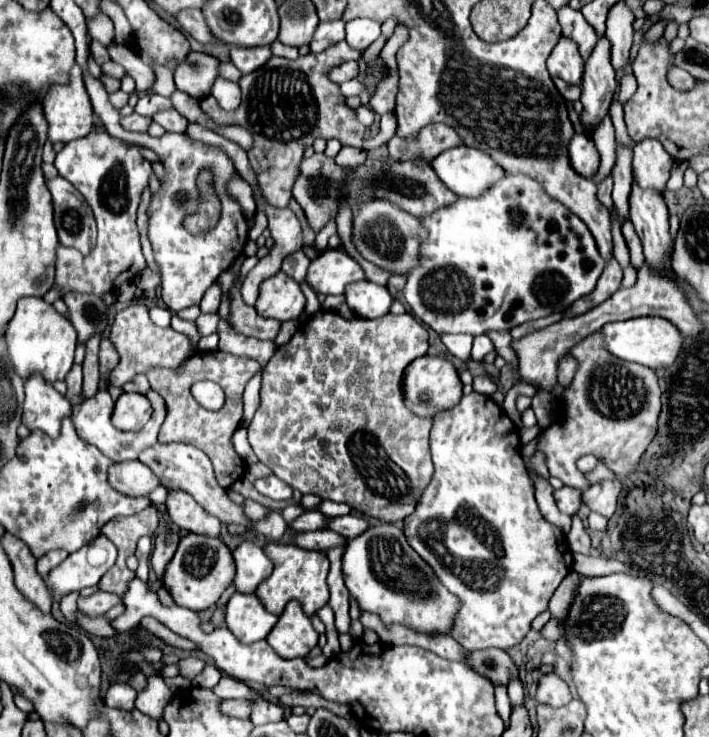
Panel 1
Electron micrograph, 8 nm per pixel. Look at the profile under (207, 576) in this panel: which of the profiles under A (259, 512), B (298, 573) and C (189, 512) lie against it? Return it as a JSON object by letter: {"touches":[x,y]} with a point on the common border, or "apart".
{"A":"apart","B":"apart","C":{"touches":[204,535]}}

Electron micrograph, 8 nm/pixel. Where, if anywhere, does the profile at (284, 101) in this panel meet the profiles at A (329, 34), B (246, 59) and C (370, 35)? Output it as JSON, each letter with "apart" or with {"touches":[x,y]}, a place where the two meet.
{"A":{"touches":[326,47]},"B":{"touches":[258,67]},"C":{"touches":[352,47]}}

